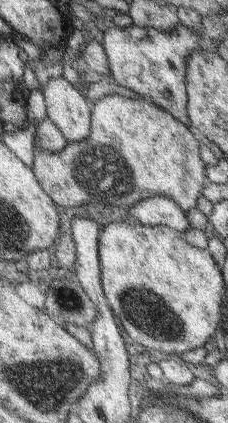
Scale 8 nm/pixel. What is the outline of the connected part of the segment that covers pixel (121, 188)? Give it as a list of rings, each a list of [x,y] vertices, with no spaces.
[[[112,94],[100,98],[92,104],[93,126],[88,139],[82,140],[79,143],[73,142],[68,144],[61,152],[47,152],[34,143],[34,165],[33,170],[36,174],[38,181],[44,186],[46,193],[50,194],[50,197],[57,203],[58,207],[62,209],[72,207],[86,207],[88,203],[97,203],[99,205],[109,206],[113,210],[119,207],[130,208],[138,200],[146,200],[152,196],[168,195],[168,197],[174,199],[180,209],[187,214],[194,205],[196,205],[196,199],[200,197],[200,191],[202,191],[202,183],[204,183],[204,167],[202,167],[202,161],[200,161],[200,155],[198,155],[198,141],[194,139],[194,135],[186,129],[186,125],[178,121],[175,117],[172,117],[164,110],[160,110],[158,107],[150,107],[145,102],[136,101],[131,102],[130,99],[126,99],[119,94]]]

